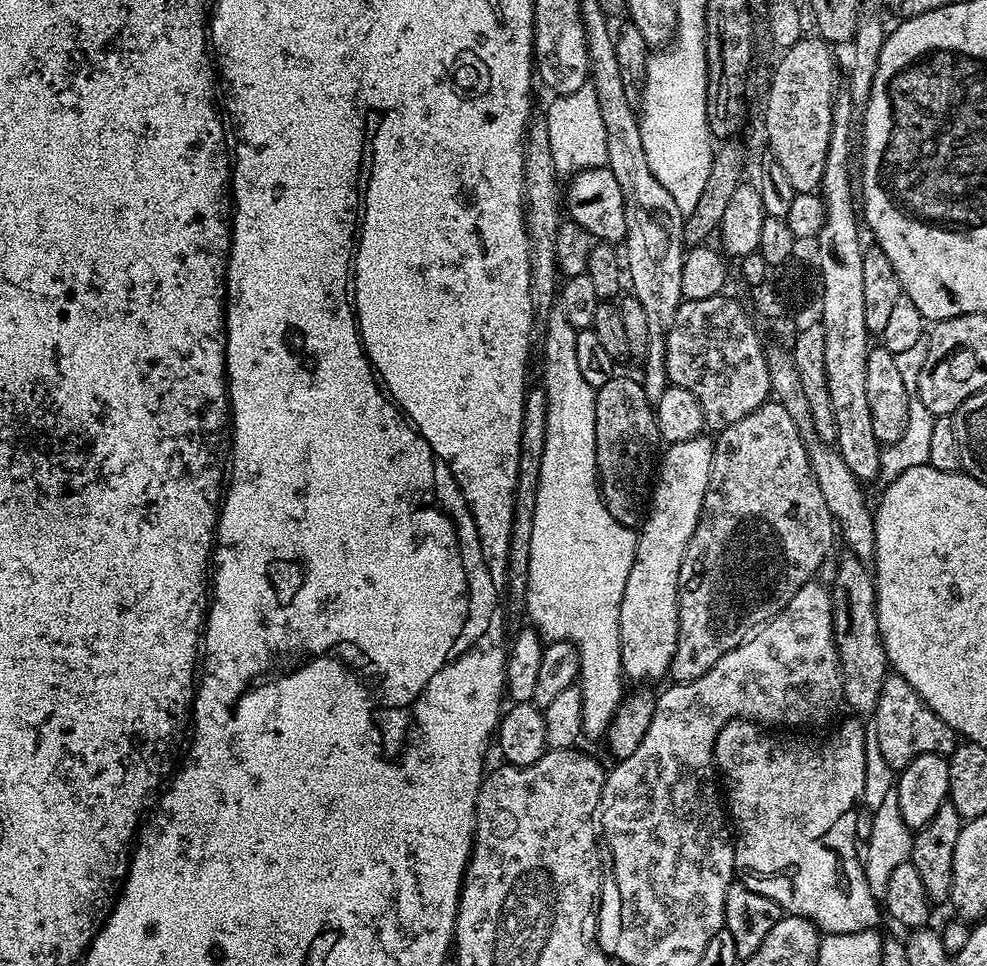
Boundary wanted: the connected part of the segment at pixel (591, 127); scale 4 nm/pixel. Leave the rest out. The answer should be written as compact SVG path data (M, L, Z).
M591 82L578 86L574 94L556 96L549 106L546 119L550 134L550 154L554 158L554 166L561 177L568 178L578 172L585 172L588 168L602 168L608 163L606 154L606 125L602 123L602 106L598 104L598 94L594 94Z

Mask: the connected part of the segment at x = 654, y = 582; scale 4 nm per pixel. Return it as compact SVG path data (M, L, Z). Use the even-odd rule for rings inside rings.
M699 434L686 441L669 443L663 449L654 472L650 507L639 525L636 537L636 561L634 566L630 566L630 578L626 578L626 590L622 594L622 606L618 610L622 670L629 681L667 677L672 667L672 655L678 642L678 606L680 605L678 574L682 570L682 558L686 554L686 546L700 521L706 490L710 486L714 444L705 436Z

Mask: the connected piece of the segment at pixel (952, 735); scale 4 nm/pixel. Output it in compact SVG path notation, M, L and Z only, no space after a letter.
M889 674L882 682L882 694L878 694L878 706L874 713L876 720L876 748L880 756L895 770L902 770L914 762L922 754L938 754L942 757L949 757L958 743L957 732L906 682L906 678Z

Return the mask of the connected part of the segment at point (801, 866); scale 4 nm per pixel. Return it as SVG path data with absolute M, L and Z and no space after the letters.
M737 718L722 726L714 742L714 759L726 793L726 812L734 829L735 879L770 898L785 913L812 920L824 934L866 932L877 927L880 916L882 920L882 908L864 873L855 836L855 816L868 780L868 748L864 745L863 723L851 719L837 730L836 736L825 740L795 740L792 734L780 734L775 740L768 733L771 731L761 725Z

